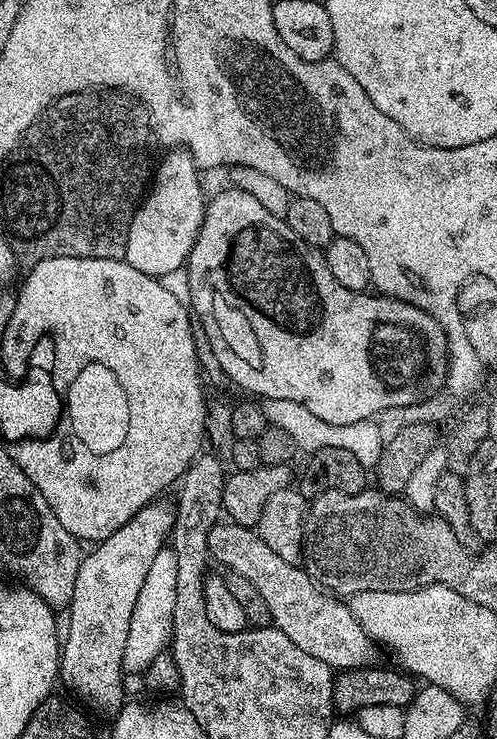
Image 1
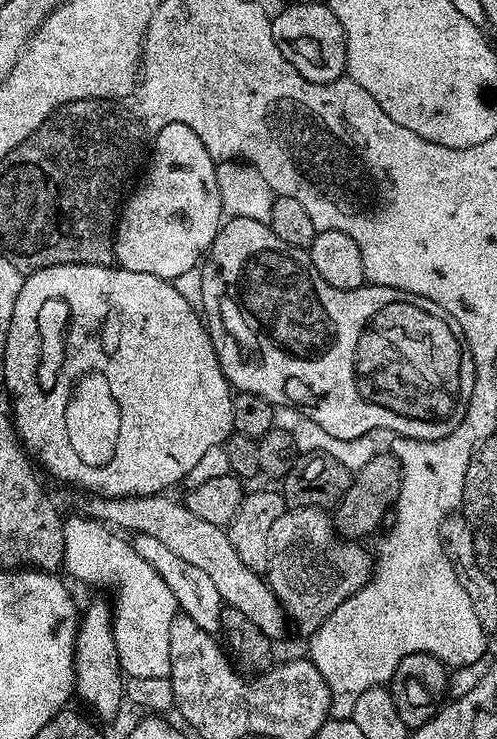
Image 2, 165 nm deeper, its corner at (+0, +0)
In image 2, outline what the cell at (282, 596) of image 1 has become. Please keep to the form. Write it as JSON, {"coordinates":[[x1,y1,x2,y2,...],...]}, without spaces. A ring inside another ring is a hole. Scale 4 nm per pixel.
{"coordinates":[[88,494,83,497,85,500,81,502,79,511,88,519,106,524,113,530,123,530,125,533,132,532,131,534,158,538,158,542,162,542,162,546,166,550,174,550,174,554,178,554,178,558,182,558,184,562,193,563,194,566,198,566,198,570,203,570,214,581,214,587,218,589,218,594,224,599,225,605,236,610,242,610,242,614,246,614,246,618,250,618,250,622,254,622,254,626,258,626,258,630,262,630,262,634,266,634,269,640,279,641,279,636,284,632,286,613,284,607,280,605,280,599,272,593,272,588,269,586,267,579,257,569,245,566,242,558,238,558,238,554,232,545,232,539,228,537,227,531,221,525,214,522,202,522,202,518,198,518,198,514,190,514,190,510,183,502,179,499,171,500,170,497,171,495,168,494,154,496]]}

